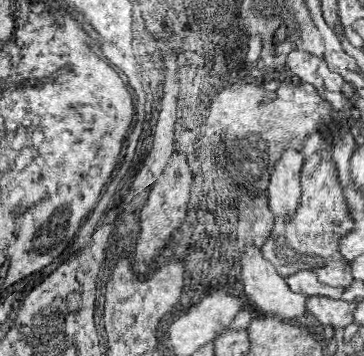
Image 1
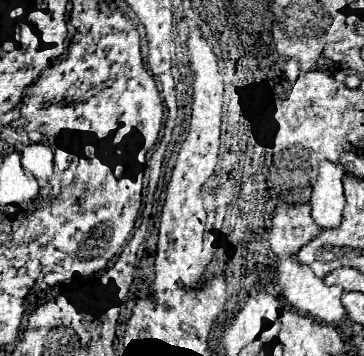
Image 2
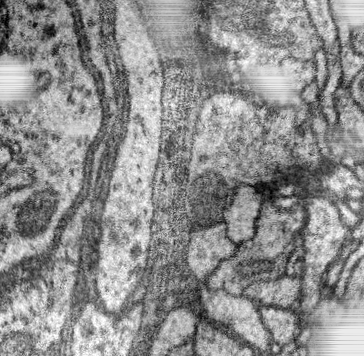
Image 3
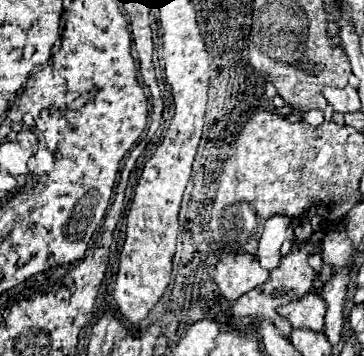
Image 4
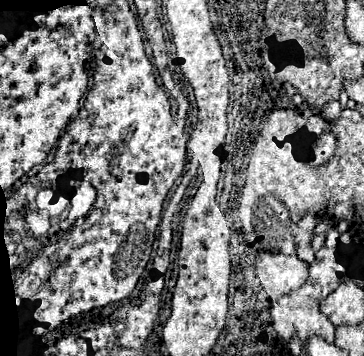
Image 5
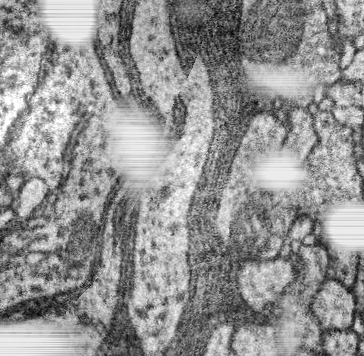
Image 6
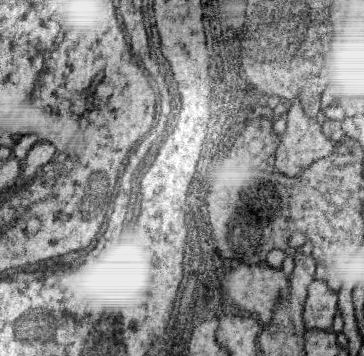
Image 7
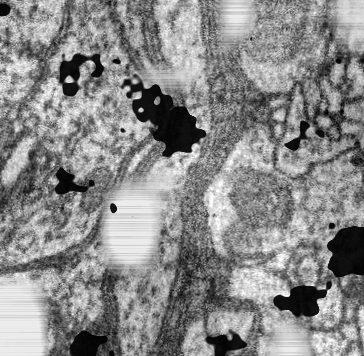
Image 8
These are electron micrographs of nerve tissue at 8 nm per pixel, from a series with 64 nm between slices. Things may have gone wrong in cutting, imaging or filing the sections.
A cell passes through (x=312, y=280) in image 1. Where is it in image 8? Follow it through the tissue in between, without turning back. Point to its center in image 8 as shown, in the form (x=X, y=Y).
(x=326, y=308)

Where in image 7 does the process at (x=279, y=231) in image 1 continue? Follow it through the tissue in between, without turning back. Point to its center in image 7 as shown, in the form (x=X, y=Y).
(x=284, y=339)

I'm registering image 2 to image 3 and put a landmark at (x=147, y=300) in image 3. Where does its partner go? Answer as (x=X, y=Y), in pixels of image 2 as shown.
(x=227, y=283)

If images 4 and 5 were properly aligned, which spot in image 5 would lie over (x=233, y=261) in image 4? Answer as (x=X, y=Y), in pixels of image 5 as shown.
(x=267, y=258)

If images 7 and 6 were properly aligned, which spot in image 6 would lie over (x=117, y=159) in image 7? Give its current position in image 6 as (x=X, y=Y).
(x=102, y=195)

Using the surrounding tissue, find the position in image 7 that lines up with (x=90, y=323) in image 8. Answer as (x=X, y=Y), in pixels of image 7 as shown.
(x=96, y=325)

